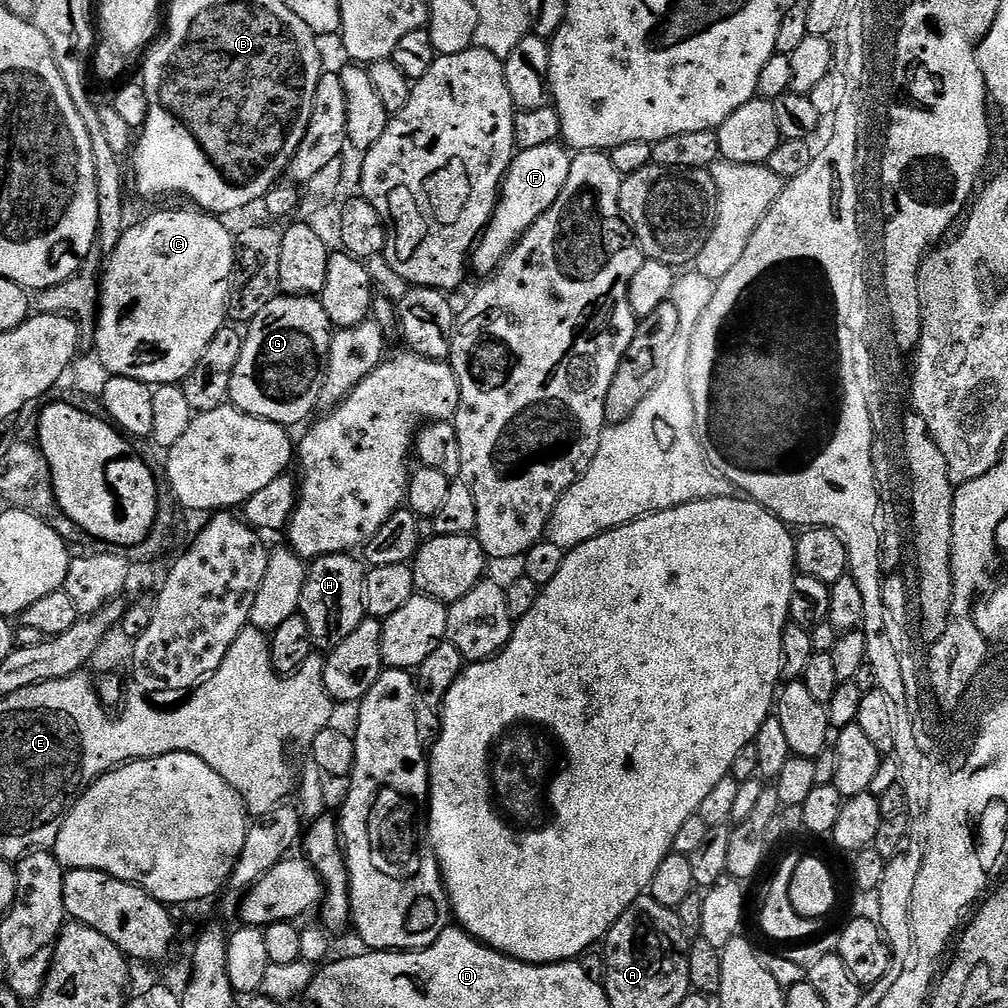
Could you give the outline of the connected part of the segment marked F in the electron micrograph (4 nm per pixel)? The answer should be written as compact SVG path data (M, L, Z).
M556 142L546 146L534 146L534 150L517 151L515 155L504 181L500 184L500 201L497 202L492 217L489 220L487 217L486 227L474 248L474 260L476 256L476 264L484 274L495 272L500 261L520 241L524 231L531 228L543 212L548 211L553 198L560 193L560 187L564 185L564 177L570 163L569 153Z

